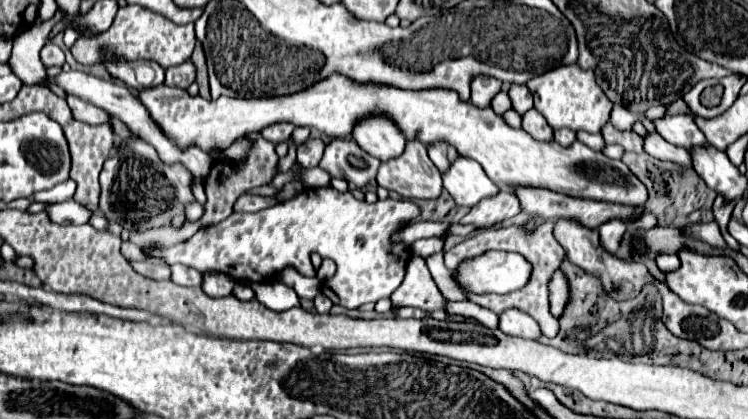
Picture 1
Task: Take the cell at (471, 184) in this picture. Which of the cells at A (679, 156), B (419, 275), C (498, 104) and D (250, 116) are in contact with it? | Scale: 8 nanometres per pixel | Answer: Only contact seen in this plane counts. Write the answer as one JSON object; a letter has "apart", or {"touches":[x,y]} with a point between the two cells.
{"A":"apart","B":"apart","C":"apart","D":{"touches":[482,169]}}

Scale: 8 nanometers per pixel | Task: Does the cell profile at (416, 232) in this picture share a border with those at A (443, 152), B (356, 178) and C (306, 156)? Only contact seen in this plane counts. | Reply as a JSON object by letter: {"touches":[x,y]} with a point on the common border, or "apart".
{"A":"apart","B":"apart","C":"apart"}

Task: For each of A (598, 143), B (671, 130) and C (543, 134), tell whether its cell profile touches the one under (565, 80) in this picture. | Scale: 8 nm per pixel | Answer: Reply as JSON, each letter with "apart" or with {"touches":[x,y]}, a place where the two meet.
{"A":{"touches":[588,131]},"B":"apart","C":{"touches":[545,118]}}

